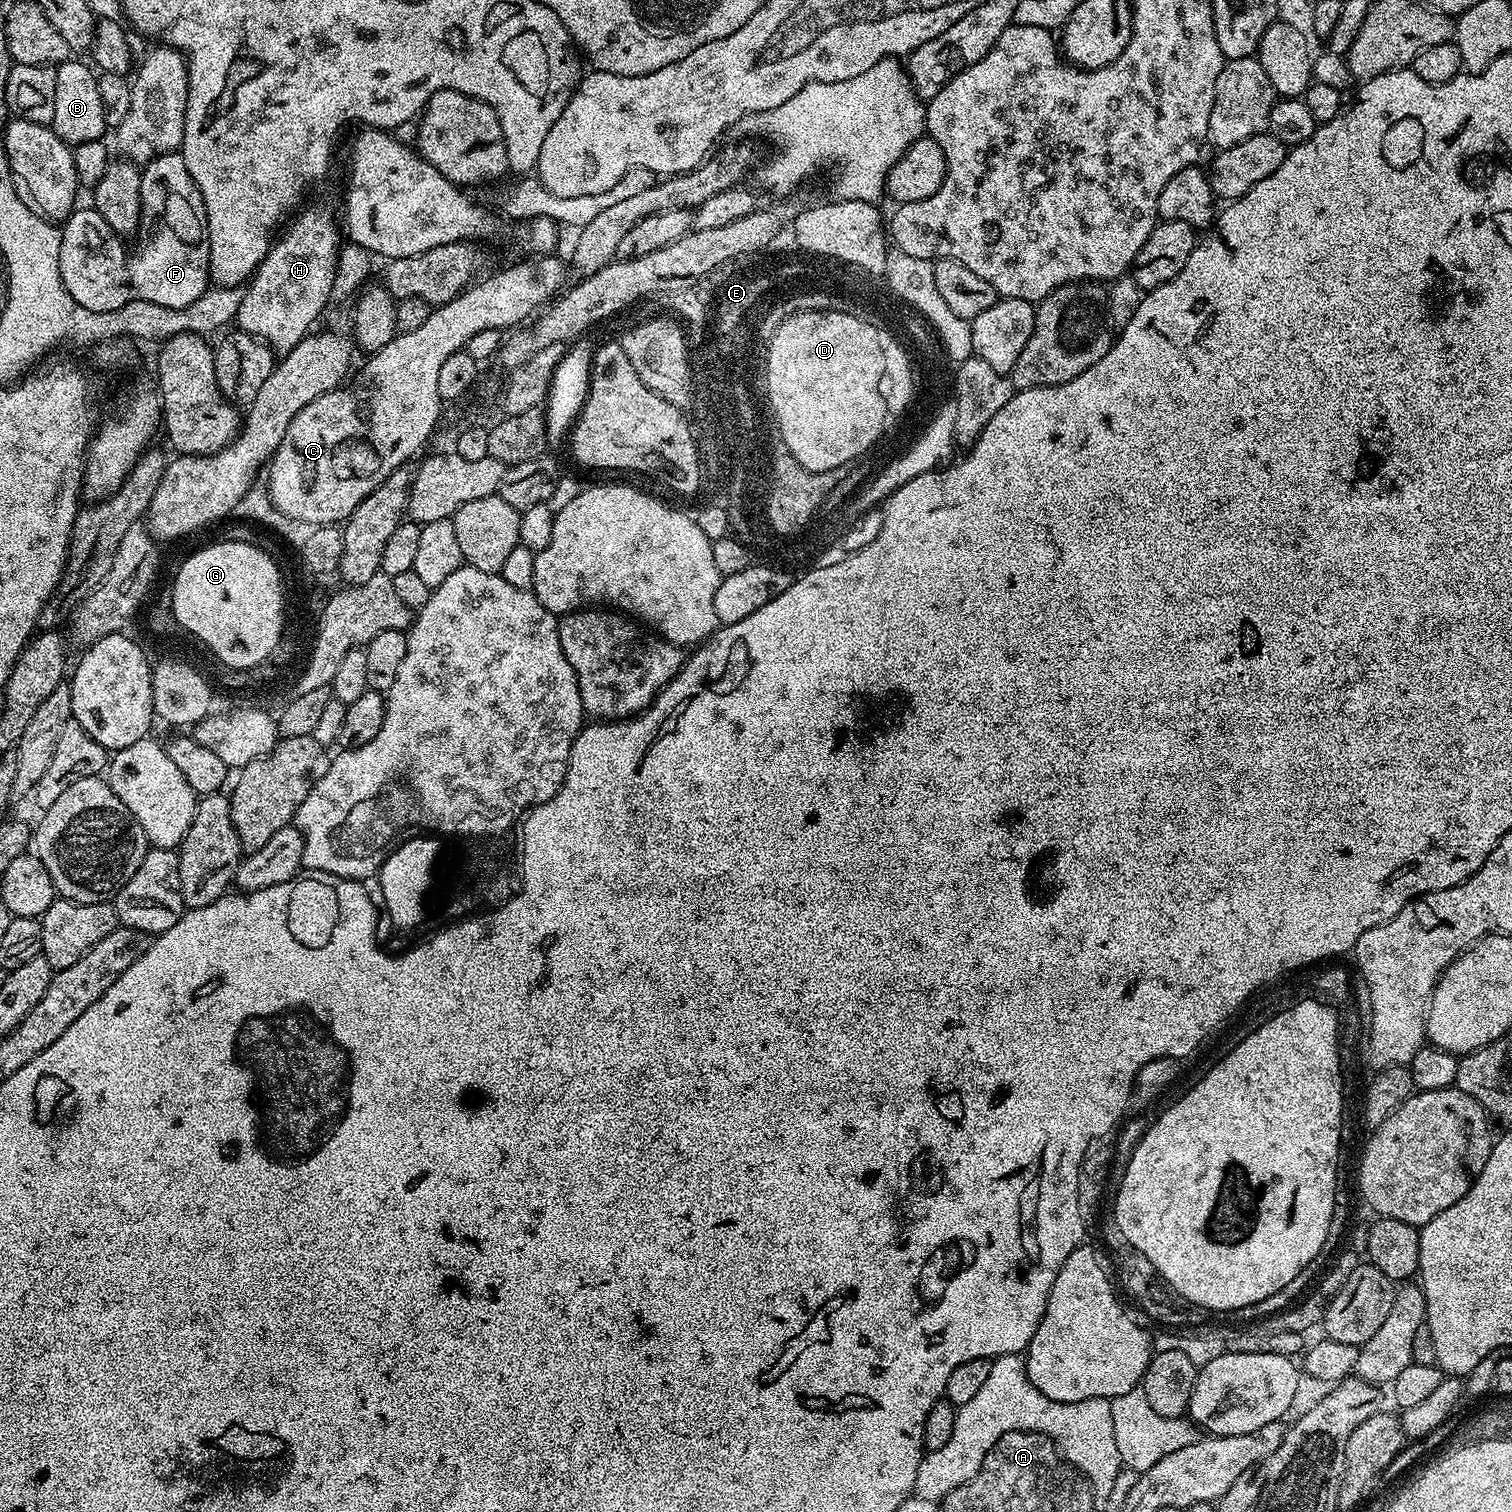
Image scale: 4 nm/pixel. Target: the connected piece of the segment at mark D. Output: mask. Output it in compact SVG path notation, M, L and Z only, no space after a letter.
M793 312L776 328L776 344L770 345L770 363L768 363L768 407L775 419L776 427L780 429L782 439L789 447L790 454L806 470L811 472L829 472L835 468L848 466L851 460L856 460L884 432L884 412L886 403L880 392L883 378L882 336L876 333L876 324L864 319L861 315L850 313L823 312Z

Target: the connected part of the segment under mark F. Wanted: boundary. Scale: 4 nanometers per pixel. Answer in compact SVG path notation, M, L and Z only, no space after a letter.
M179 151L167 152L151 160L149 164L143 165L140 174L140 230L135 240L136 252L134 248L134 254L129 254L129 256L124 259L124 262L120 264L118 270L128 272L128 274L132 276L132 292L136 300L141 300L142 302L158 302L158 306L181 308L182 306L190 306L190 302L198 302L198 298L202 298L202 294L208 291L210 287L210 277L208 274L208 267L210 266L210 246L208 245L206 210L202 202L202 194L198 190L194 178L190 178L190 170L186 170L186 162Z

